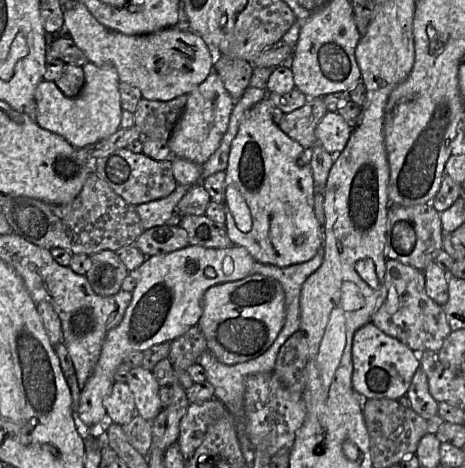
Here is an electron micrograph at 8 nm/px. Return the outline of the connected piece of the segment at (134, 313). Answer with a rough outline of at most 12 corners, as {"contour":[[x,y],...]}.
{"contour":[[190,244],[149,256],[107,332],[77,412],[105,423],[104,399],[131,352],[198,325],[205,291],[249,276],[242,246]]}

